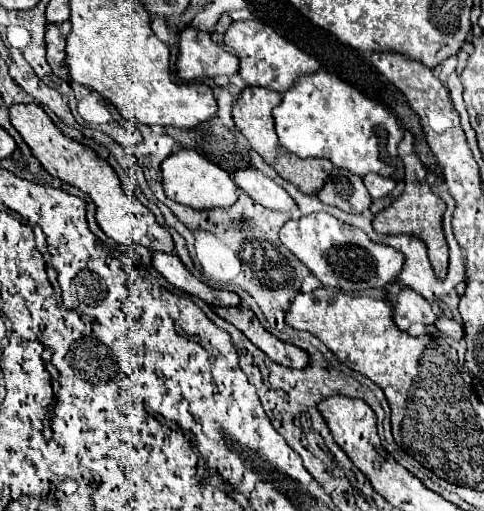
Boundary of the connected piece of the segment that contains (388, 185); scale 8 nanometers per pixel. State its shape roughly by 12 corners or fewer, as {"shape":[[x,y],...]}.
{"shape":[[375,173],[363,177],[373,199],[393,191],[395,181]]}

